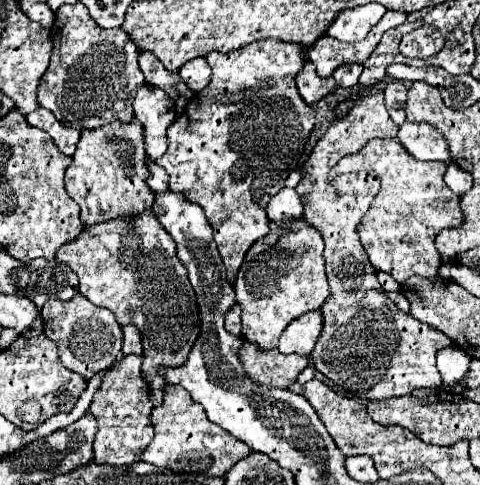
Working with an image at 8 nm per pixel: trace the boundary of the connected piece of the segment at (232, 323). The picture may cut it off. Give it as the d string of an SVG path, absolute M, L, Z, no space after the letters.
M233 305L225 315L225 329L229 333L233 333L233 335L241 335L241 319L239 319L239 315L241 315L239 305Z

